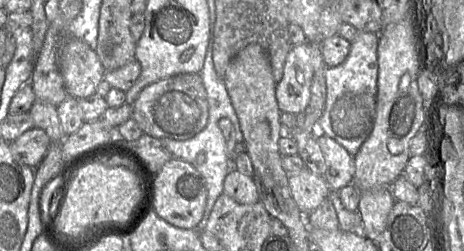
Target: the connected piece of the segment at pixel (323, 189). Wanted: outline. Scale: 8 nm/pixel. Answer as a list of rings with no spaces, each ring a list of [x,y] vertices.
[[[307,168],[297,174],[289,174],[288,183],[292,197],[303,215],[310,214],[330,196],[330,188],[324,177]]]

